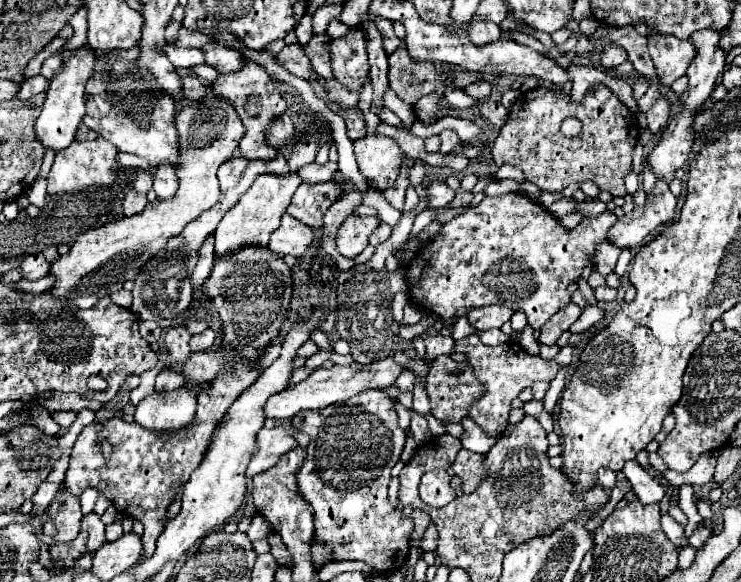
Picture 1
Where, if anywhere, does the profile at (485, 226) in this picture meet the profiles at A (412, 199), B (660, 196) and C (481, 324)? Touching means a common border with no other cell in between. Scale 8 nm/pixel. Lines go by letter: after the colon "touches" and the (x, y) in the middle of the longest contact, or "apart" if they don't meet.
A: apart
B: touches (610, 228)
C: touches (492, 304)

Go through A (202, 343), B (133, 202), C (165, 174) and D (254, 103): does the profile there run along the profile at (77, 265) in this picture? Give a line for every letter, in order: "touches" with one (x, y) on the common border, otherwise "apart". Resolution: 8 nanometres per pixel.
A: apart
B: touches (134, 214)
C: touches (175, 191)
D: touches (237, 114)

